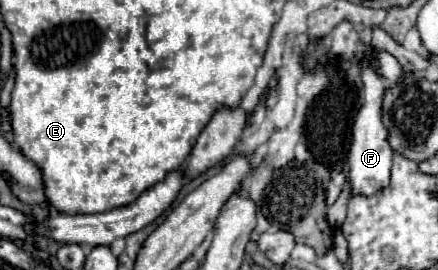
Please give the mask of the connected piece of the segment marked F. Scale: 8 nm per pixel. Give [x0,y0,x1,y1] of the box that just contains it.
[347,48,393,196]

